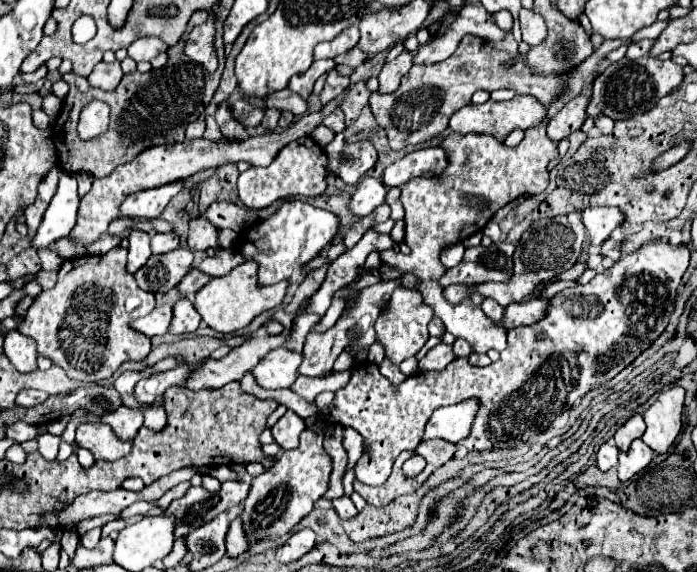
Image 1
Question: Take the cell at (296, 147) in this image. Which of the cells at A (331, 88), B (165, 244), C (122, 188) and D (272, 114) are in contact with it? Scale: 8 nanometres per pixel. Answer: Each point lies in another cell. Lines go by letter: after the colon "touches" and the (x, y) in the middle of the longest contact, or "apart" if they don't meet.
A: apart
B: apart
C: touches (278, 152)
D: apart

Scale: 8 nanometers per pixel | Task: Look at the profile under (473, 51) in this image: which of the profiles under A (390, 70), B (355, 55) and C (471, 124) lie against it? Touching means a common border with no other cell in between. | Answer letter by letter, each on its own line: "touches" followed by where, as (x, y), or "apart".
A: touches (398, 86)
B: apart
C: touches (534, 97)

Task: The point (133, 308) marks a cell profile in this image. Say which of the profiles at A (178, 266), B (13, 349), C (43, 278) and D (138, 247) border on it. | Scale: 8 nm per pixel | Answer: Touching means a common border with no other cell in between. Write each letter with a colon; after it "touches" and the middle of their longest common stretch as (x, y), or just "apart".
A: touches (141, 287)
B: touches (30, 337)
C: touches (54, 284)
D: touches (126, 263)

